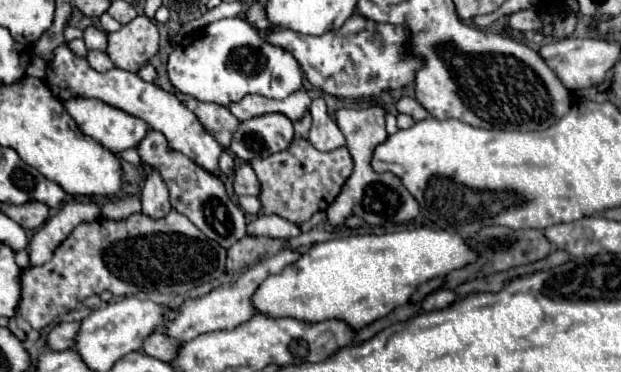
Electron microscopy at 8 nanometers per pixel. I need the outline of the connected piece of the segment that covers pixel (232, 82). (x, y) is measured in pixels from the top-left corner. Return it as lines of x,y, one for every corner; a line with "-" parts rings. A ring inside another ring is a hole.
224,18
186,34
168,58
168,78
176,90
222,106
242,100
246,94
282,100
302,86
298,60
288,50
264,40
240,18

